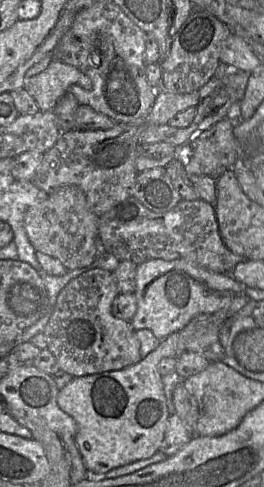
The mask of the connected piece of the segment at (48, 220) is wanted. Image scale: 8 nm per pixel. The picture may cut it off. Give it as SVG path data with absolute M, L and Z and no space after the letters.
M62 186L47 193L44 200L30 206L24 215L24 228L36 251L58 259L67 270L83 268L93 262L99 221L77 186Z

